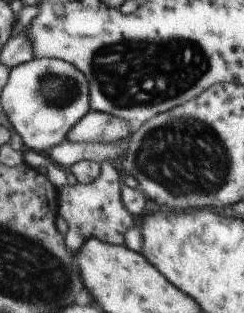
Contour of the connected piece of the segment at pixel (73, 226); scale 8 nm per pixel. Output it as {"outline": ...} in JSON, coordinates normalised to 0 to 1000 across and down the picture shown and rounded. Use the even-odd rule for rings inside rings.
{"outline":[[[455,514],[414,521],[414,559],[373,585],[316,588],[311,601],[258,591],[238,604],[242,661],[238,687],[250,690],[275,719],[283,719],[283,744],[275,744],[275,789],[283,802],[316,808],[340,776],[365,757],[398,757],[414,770],[439,770],[455,783],[504,783],[512,776],[512,738],[529,725],[545,725],[541,687],[512,668],[504,642],[496,642],[496,597],[504,585],[488,578],[488,553],[463,534]]]}

